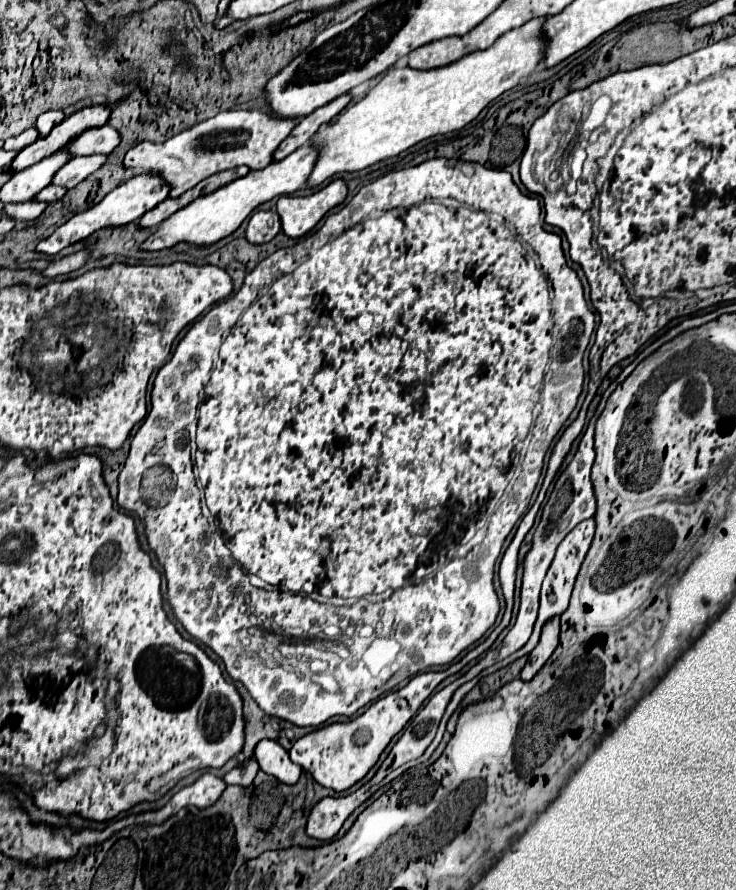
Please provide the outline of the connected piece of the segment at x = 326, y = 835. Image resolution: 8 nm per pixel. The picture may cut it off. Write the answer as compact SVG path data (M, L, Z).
M361 788L353 794L339 799L325 797L310 811L307 818L306 833L317 840L331 840L349 815L357 806L361 806L369 796L361 796Z

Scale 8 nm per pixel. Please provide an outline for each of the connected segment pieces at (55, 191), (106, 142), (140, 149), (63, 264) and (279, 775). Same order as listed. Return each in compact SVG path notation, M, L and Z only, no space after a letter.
M49 184L47 188L43 188L33 200L43 200L43 202L53 202L53 200L59 200L59 198L63 198L63 194L65 194L67 190L65 188L61 188L61 186L53 186L53 184Z
M99 126L89 128L71 144L67 144L63 150L71 152L71 156L91 156L91 154L109 154L119 144L119 134L111 126Z
M227 110L195 124L193 128L169 138L163 144L141 142L131 148L125 156L125 166L131 168L131 174L141 174L147 170L159 170L163 178L171 184L169 196L175 198L211 174L221 170L249 166L251 170L265 168L271 164L275 150L297 126L297 118L281 118L265 110Z
M79 250L79 252L71 254L71 256L55 260L47 270L43 270L43 274L49 276L49 278L55 278L59 274L69 274L73 270L83 268L85 262L89 262L89 260L91 260L91 250Z
M261 740L255 746L255 758L263 772L285 784L295 784L301 776L301 768L291 762L289 752L281 744L275 744L275 740Z

